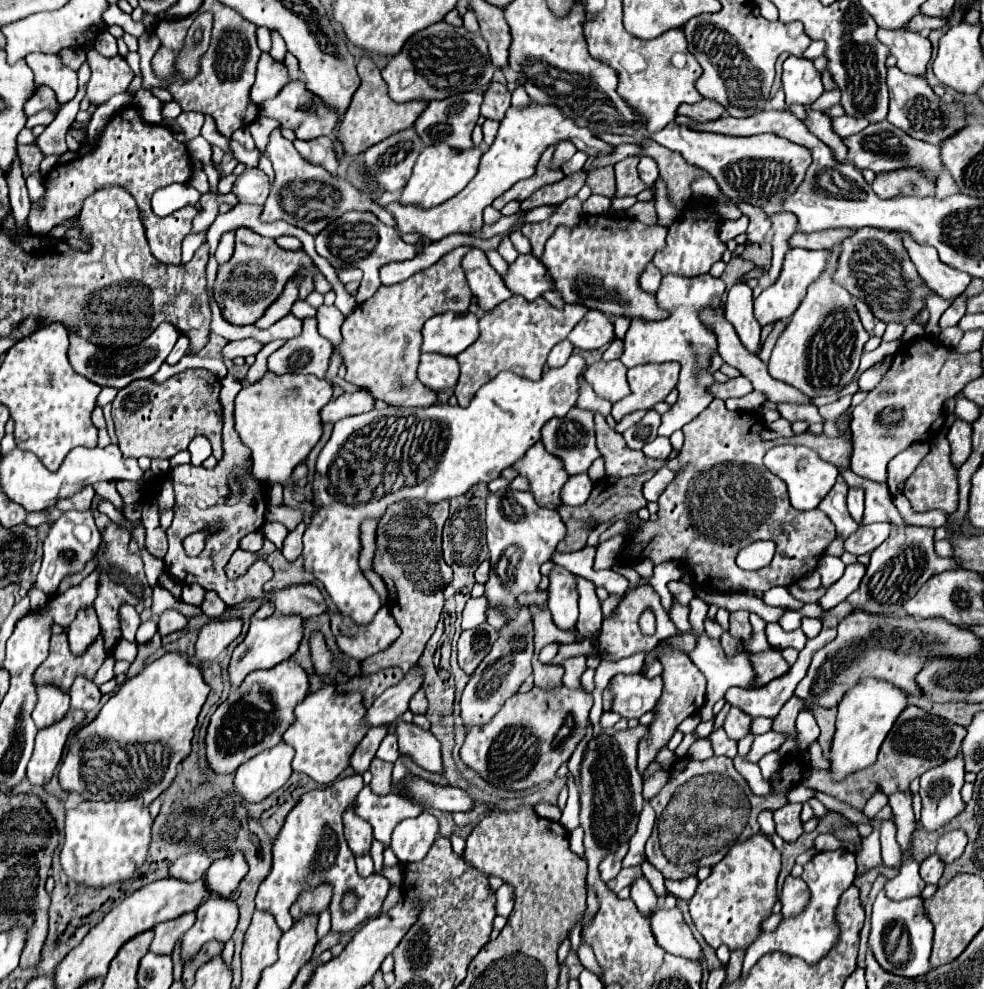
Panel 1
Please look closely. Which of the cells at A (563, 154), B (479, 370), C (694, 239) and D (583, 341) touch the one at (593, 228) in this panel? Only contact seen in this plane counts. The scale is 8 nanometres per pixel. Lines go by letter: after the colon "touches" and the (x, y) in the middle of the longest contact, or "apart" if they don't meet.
A: apart
B: touches (578, 303)
C: touches (663, 246)
D: touches (598, 310)

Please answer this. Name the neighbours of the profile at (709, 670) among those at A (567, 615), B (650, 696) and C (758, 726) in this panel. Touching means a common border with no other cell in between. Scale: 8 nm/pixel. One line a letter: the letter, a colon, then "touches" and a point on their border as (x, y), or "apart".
A: apart
B: apart
C: apart

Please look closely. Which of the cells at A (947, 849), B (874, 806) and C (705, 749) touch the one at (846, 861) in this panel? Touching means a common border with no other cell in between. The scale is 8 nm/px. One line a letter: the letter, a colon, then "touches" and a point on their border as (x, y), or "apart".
A: apart
B: apart
C: apart

